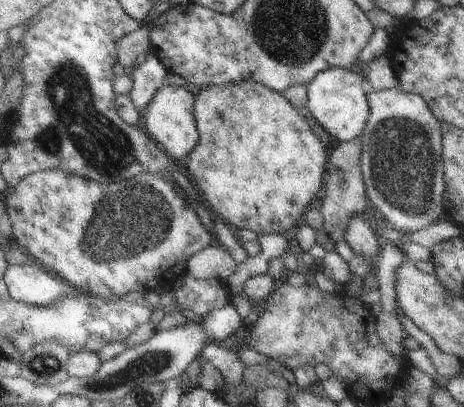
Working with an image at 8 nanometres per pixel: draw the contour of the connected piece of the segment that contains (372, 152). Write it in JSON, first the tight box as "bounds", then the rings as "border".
{"bounds":[361,88,446,235],"border":[[[400,88],[369,90],[367,89],[367,98],[369,102],[369,118],[361,135],[362,155],[361,155],[361,170],[364,183],[366,184],[366,193],[370,204],[378,210],[390,221],[397,229],[404,231],[407,235],[428,228],[433,222],[440,219],[442,214],[446,213],[446,207],[443,204],[443,196],[445,194],[444,166],[442,164],[442,134],[440,122],[432,115],[430,108],[424,102],[424,98],[420,94],[404,92]]]}

